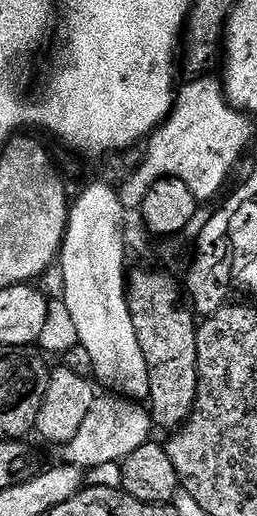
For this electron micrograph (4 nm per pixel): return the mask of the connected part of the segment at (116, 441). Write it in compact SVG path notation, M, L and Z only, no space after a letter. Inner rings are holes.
M105 393L94 398L91 413L83 420L83 425L71 441L64 444L64 462L74 467L88 469L88 467L105 467L108 463L120 464L139 445L150 442L152 431L155 431L153 416L148 406L132 399L123 399L120 395Z

